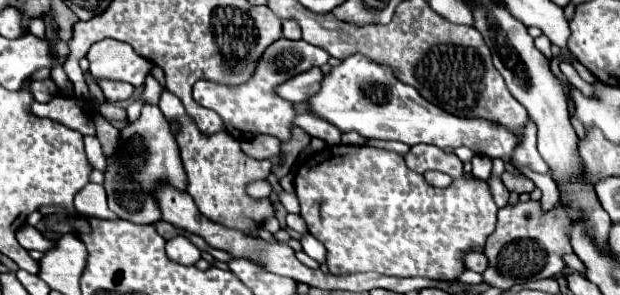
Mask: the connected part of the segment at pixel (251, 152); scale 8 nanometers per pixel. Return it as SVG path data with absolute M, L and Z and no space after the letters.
M261 135L261 137L251 139L251 141L241 141L241 149L243 149L249 157L271 159L271 157L279 155L281 141L279 141L279 139L273 139L273 137L269 137L269 135Z

